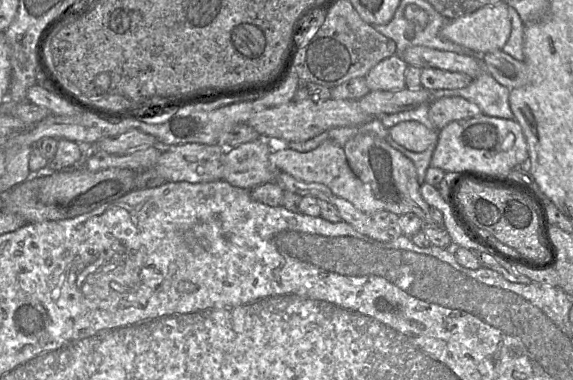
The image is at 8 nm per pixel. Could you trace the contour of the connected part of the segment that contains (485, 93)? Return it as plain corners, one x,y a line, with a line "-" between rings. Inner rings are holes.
487,71
474,78
468,87
460,89
434,90
430,102
441,97
462,97
477,105
482,114
515,120
509,105
510,89
498,83

